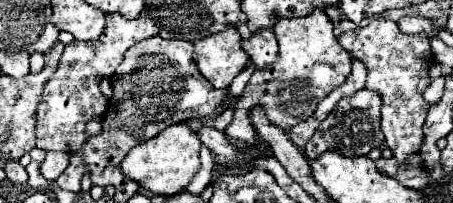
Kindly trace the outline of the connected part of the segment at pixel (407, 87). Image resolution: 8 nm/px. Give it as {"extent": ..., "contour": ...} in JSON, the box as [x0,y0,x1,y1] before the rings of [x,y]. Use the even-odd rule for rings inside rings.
{"extent":[339,19,435,161],"contour":[[[377,19],[365,27],[357,27],[339,37],[339,43],[367,67],[367,87],[381,95],[381,129],[385,133],[387,147],[397,161],[405,161],[407,155],[419,151],[425,117],[429,103],[423,99],[423,91],[431,83],[429,69],[435,63],[425,35],[405,35],[397,29],[395,21]]]}

